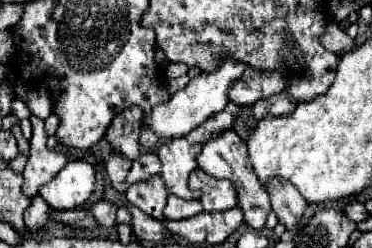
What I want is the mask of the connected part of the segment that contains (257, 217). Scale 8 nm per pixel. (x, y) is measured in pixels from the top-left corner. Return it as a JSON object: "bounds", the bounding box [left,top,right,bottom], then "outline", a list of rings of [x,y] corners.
{"bounds":[197,130,271,230],"outline":[[[227,130],[225,134],[221,134],[219,138],[207,142],[197,158],[199,168],[203,172],[207,172],[209,176],[217,176],[219,179],[231,180],[237,186],[239,192],[239,206],[245,212],[245,224],[253,230],[263,230],[265,222],[267,222],[267,214],[271,210],[269,204],[269,194],[265,192],[265,188],[261,188],[261,182],[257,180],[257,174],[253,172],[253,166],[249,164],[249,154],[245,148],[245,142],[233,132]]]}

